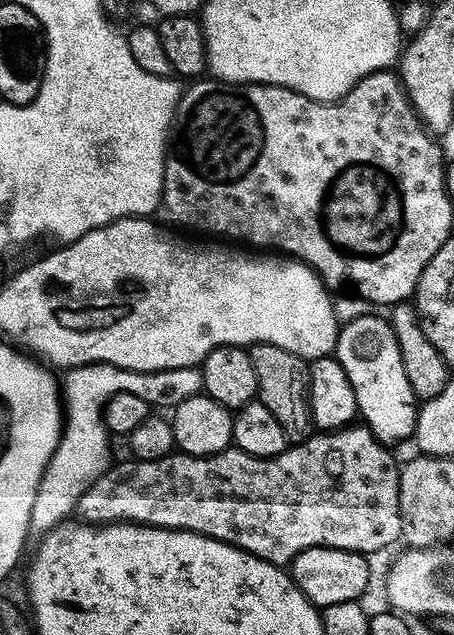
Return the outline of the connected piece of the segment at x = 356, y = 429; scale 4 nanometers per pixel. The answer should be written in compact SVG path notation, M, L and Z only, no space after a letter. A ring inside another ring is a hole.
M351 423L345 429L315 432L275 457L253 457L243 449L231 447L210 457L175 451L160 459L129 459L119 465L111 464L91 483L78 500L76 513L82 516L79 518L83 522L96 526L133 523L192 531L243 549L279 567L289 566L305 548L317 545L373 555L402 536L400 465L394 462L389 451L365 424Z

